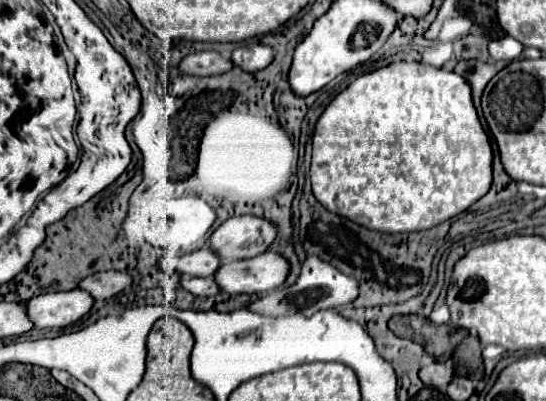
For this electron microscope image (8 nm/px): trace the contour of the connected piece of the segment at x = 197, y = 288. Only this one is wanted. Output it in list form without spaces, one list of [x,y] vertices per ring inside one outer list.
[[[212,277],[208,279],[182,279],[182,289],[190,291],[196,297],[210,297],[218,293],[218,285]]]

